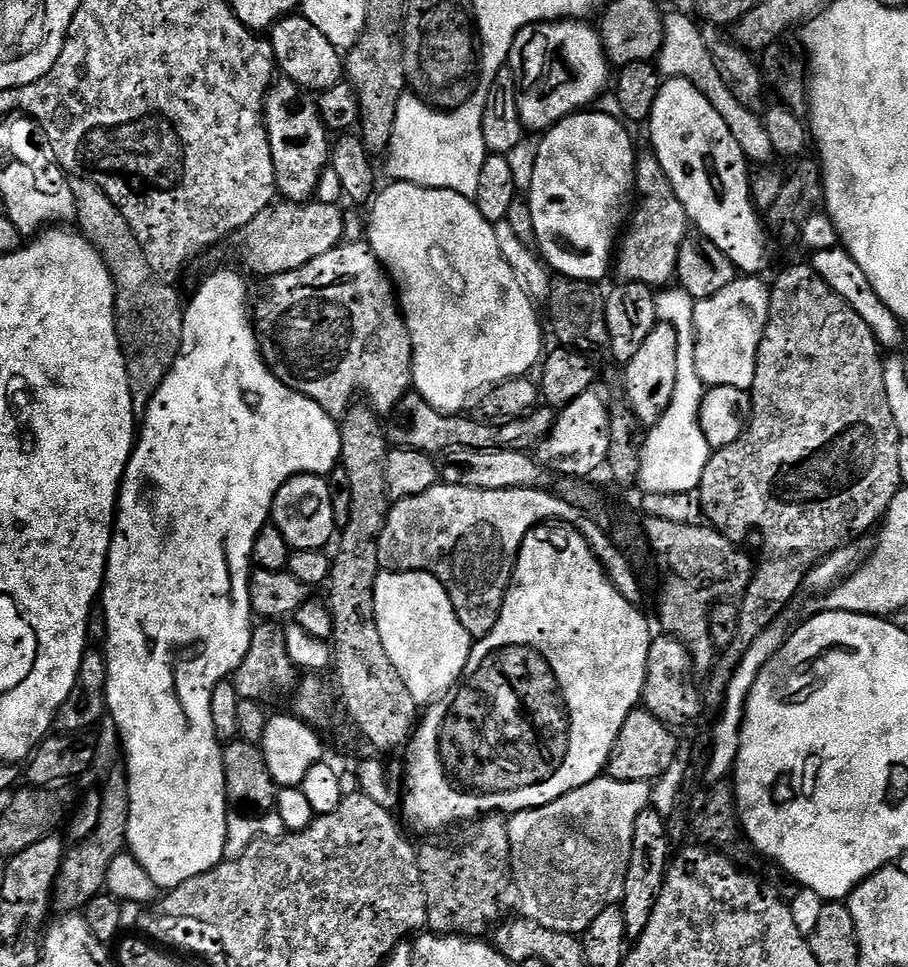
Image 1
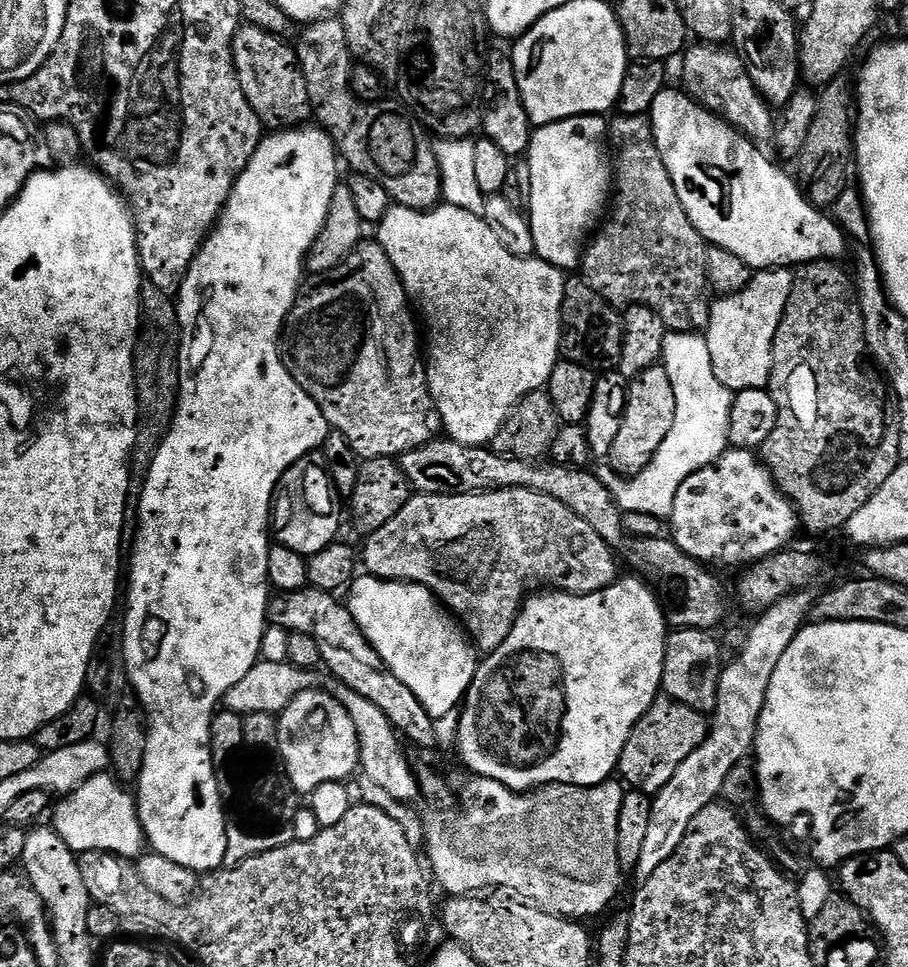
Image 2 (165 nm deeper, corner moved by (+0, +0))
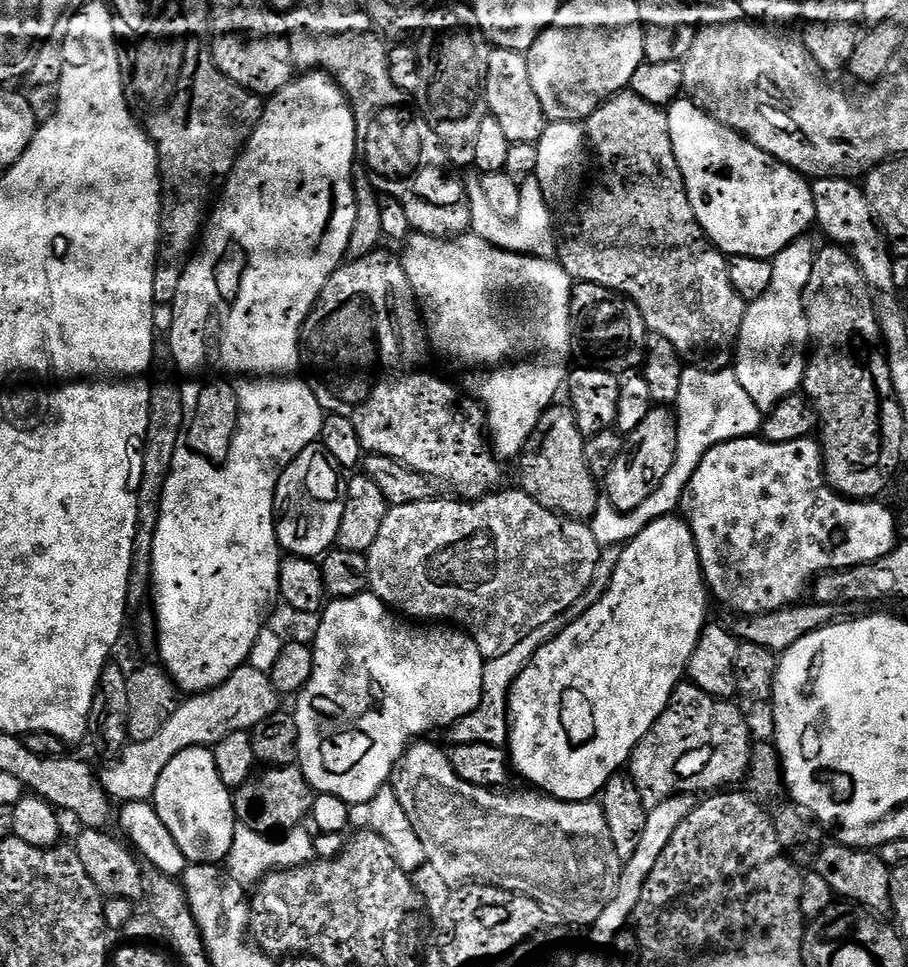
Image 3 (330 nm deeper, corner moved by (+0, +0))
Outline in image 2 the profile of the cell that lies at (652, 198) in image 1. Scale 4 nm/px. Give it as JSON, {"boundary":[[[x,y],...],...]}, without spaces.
{"boundary":[[[623,114],[617,117],[610,124],[611,139],[615,147],[620,147],[620,153],[614,156],[614,203],[608,229],[606,224],[582,257],[583,279],[613,306],[641,304],[654,310],[671,331],[707,329],[710,245],[690,222],[682,198],[674,190],[674,182],[652,139],[651,119]]]}

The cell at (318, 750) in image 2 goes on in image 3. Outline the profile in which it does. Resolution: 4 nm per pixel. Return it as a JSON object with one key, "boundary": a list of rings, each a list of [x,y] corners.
{"boundary":[[[371,591],[351,596],[345,600],[332,600],[319,613],[318,619],[320,619],[320,625],[316,628],[316,640],[311,641],[314,670],[310,674],[310,682],[306,682],[306,686],[295,697],[294,715],[298,726],[298,767],[304,771],[304,777],[317,793],[336,796],[349,806],[355,806],[355,804],[364,806],[375,796],[380,787],[391,781],[392,769],[395,768],[409,742],[423,737],[420,735],[430,731],[431,728],[440,728],[443,724],[448,726],[457,720],[463,720],[465,716],[480,707],[480,697],[484,693],[486,658],[467,632],[457,630],[452,626],[445,626],[440,622],[413,622],[408,618],[398,618],[397,613],[390,610],[388,605],[381,602],[378,597],[372,595]]]}

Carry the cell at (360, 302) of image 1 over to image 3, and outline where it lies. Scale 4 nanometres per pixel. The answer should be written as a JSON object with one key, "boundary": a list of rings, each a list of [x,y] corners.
{"boundary":[[[377,250],[366,254],[366,258],[348,260],[336,269],[326,282],[322,294],[316,299],[315,306],[310,310],[310,314],[304,319],[304,325],[300,327],[300,368],[302,369],[302,379],[308,385],[308,389],[318,398],[320,407],[325,413],[350,418],[354,422],[354,430],[358,430],[358,438],[362,442],[365,453],[374,456],[385,456],[394,458],[398,463],[412,468],[416,472],[428,477],[429,481],[440,484],[449,484],[453,488],[455,495],[461,500],[481,500],[501,487],[500,479],[504,472],[501,461],[490,451],[486,443],[486,417],[479,403],[472,402],[467,408],[464,400],[460,397],[460,392],[456,388],[451,388],[444,380],[439,380],[434,373],[428,369],[428,356],[430,357],[430,345],[426,335],[426,329],[421,313],[418,311],[418,301],[412,292],[410,282],[406,278],[406,270],[399,259],[396,260],[385,250]]]}

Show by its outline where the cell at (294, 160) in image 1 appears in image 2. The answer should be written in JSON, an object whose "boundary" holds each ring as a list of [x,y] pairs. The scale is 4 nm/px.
{"boundary":[[[255,26],[241,27],[238,39],[234,45],[234,59],[236,62],[236,76],[242,86],[242,94],[246,94],[246,102],[258,114],[261,125],[276,130],[281,126],[304,126],[313,119],[310,106],[310,94],[306,90],[306,78],[300,69],[300,57],[297,49],[288,45],[287,39],[270,34],[266,30]]]}

